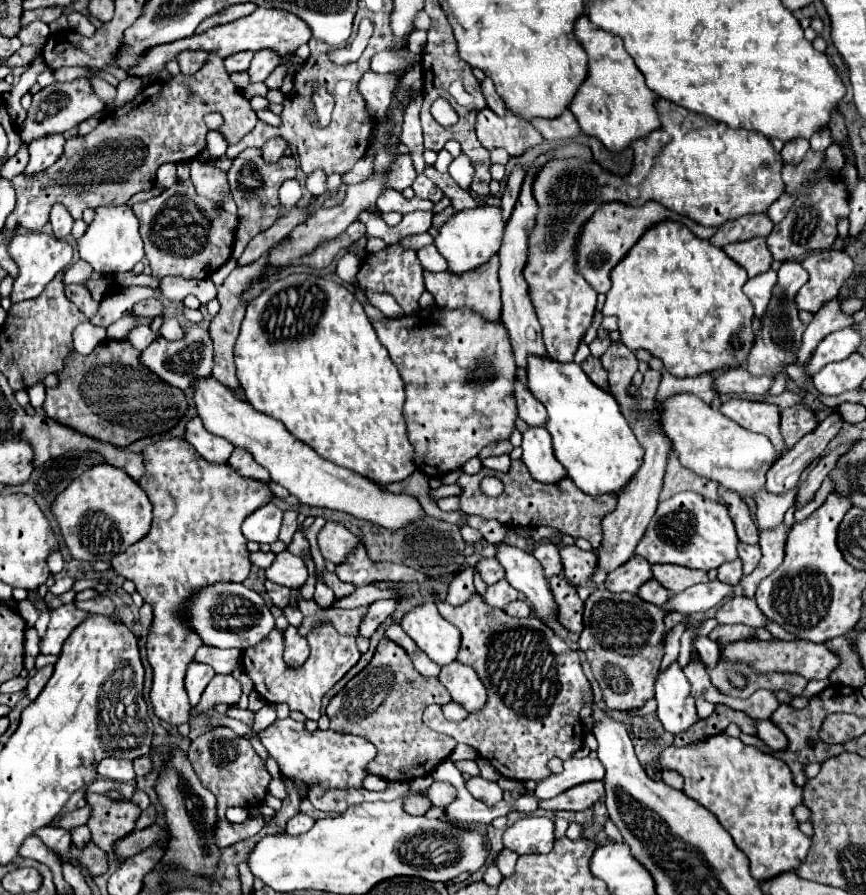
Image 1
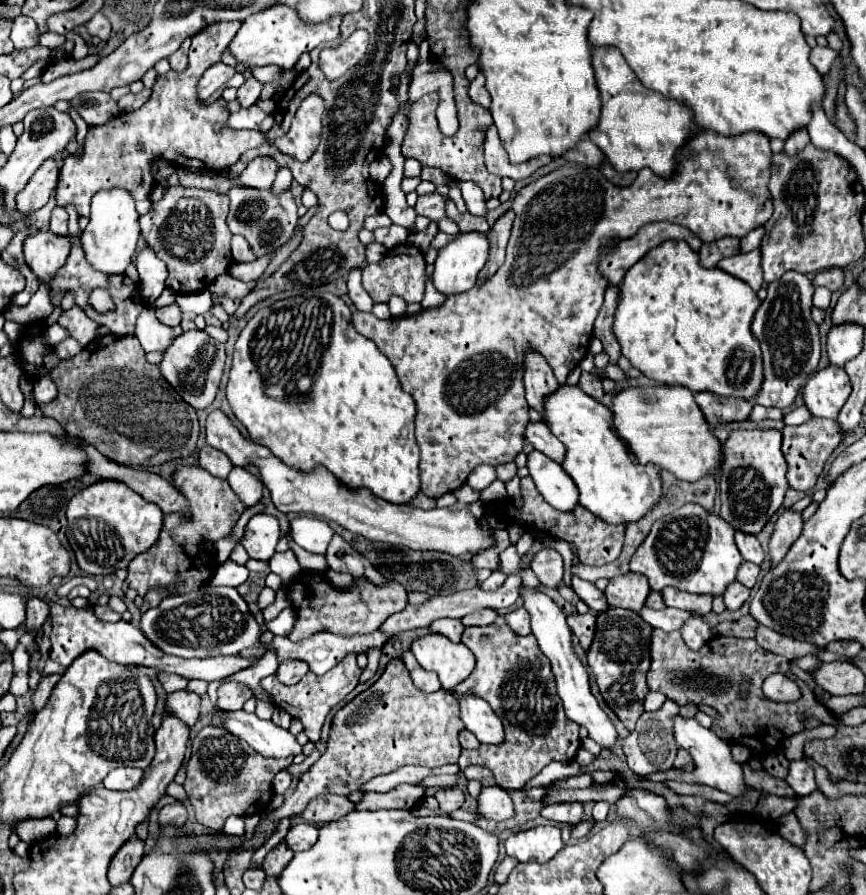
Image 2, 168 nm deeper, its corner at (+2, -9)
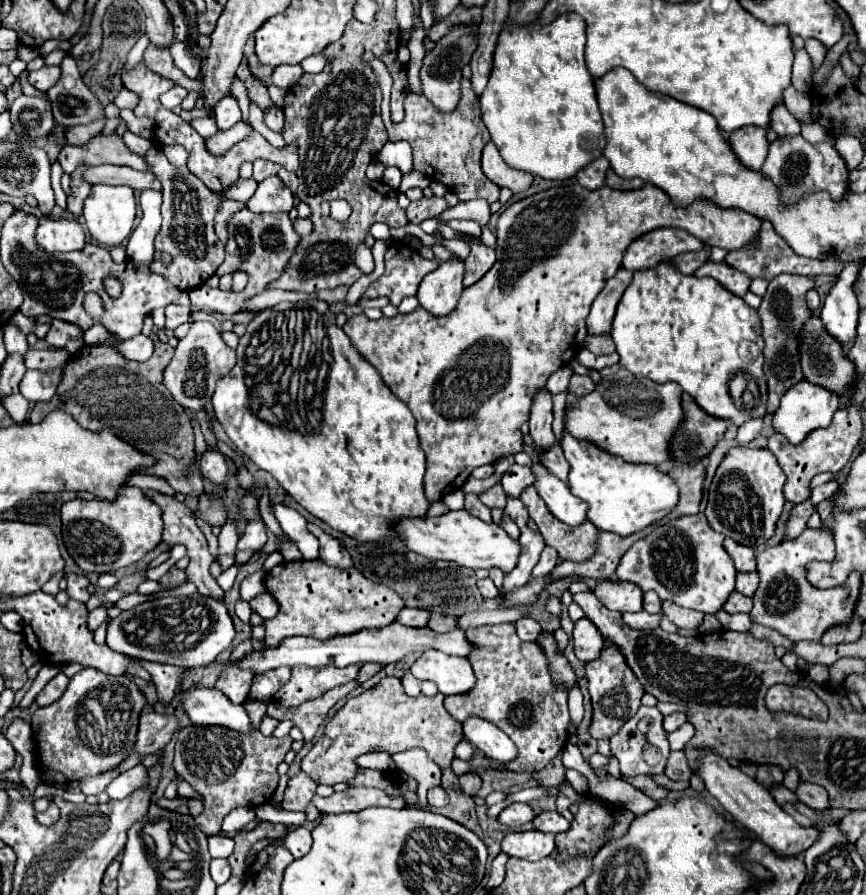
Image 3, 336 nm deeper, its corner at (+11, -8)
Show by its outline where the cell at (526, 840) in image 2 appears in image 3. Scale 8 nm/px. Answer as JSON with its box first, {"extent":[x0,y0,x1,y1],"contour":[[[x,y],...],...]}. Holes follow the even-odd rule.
{"extent":[502,830,554,860],"contour":[[[538,830],[508,832],[502,840],[502,852],[522,860],[542,860],[554,854],[554,850],[554,834],[542,834]]]}

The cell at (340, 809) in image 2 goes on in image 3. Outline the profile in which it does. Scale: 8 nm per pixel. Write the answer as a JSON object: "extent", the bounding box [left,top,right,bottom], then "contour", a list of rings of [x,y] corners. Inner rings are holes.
{"extent":[282,772,316,812],"contour":[[[298,772],[298,774],[290,776],[290,780],[288,780],[282,808],[284,810],[296,810],[296,812],[304,810],[310,804],[314,794],[316,794],[316,782],[308,774]]]}

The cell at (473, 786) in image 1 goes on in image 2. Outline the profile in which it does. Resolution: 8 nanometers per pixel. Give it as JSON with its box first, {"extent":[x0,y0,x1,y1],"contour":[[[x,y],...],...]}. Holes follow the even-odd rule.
{"extent":[477,785,513,821],"contour":[[[493,785],[483,787],[477,797],[477,813],[485,819],[493,821],[505,821],[513,815],[513,801],[509,797],[509,791]]]}

